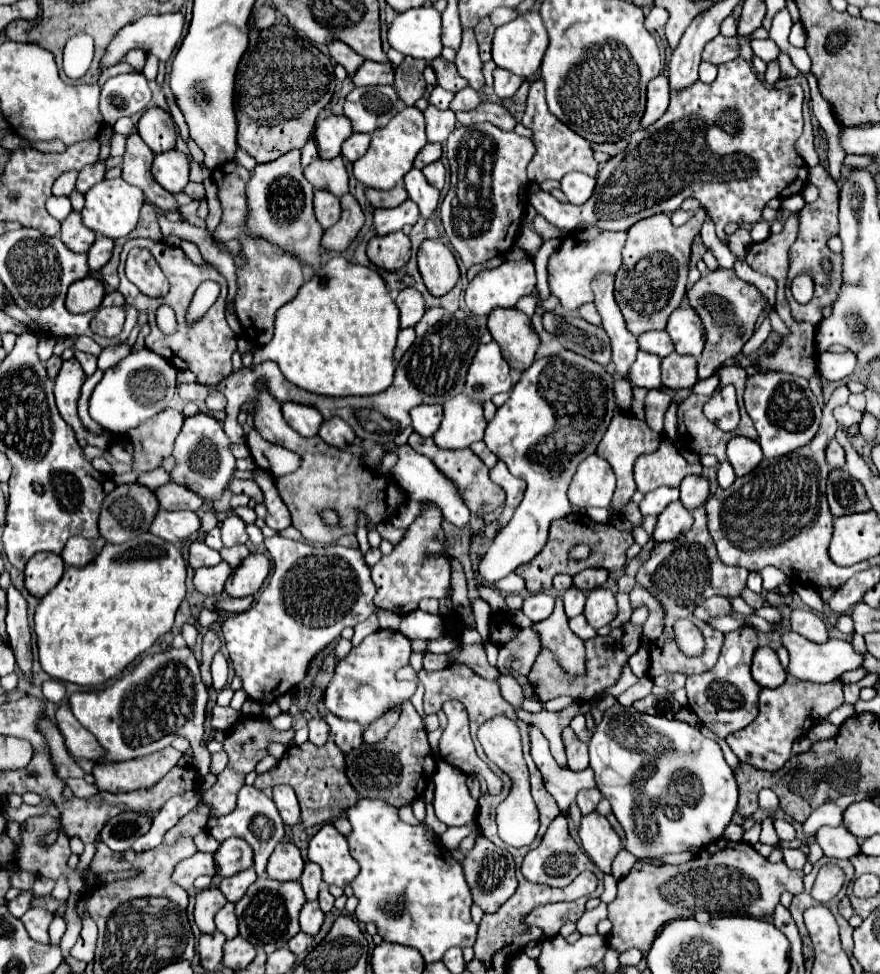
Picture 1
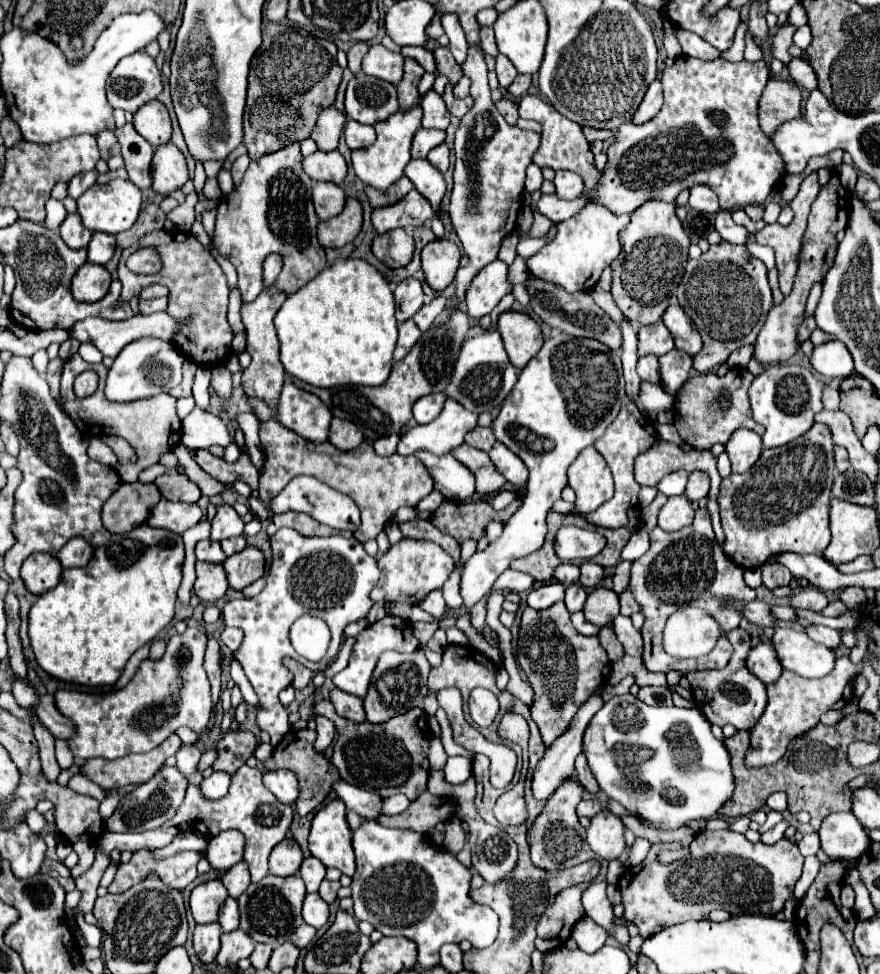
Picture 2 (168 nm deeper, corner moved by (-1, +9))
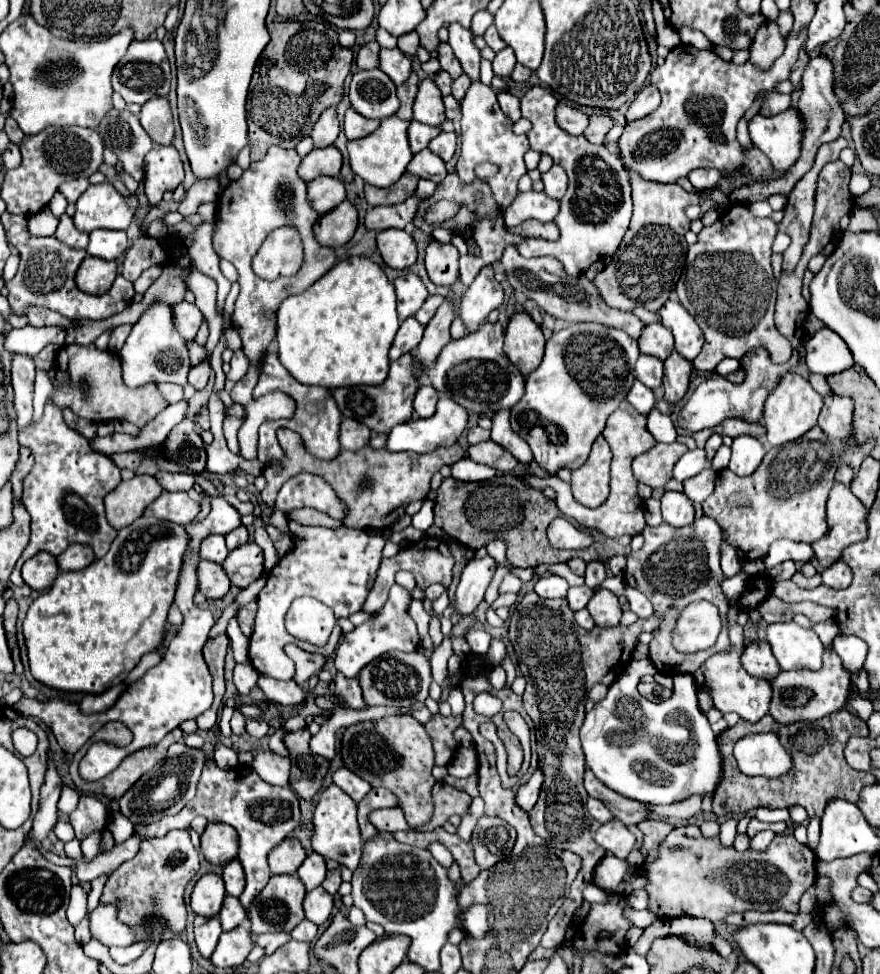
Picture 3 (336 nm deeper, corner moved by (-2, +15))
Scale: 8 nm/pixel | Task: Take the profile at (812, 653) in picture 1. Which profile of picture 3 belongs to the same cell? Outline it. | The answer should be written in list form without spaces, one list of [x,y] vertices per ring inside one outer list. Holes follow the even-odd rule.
[[[796,622],[770,624],[766,630],[766,642],[772,646],[782,670],[818,670],[822,666],[824,646],[818,634]]]

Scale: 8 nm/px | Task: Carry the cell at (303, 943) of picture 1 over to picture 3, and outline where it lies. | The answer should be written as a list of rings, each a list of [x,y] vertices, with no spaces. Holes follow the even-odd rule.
[[[302,920],[290,934],[292,934],[292,938],[294,940],[304,940],[304,942],[312,942],[314,938],[316,938],[316,930],[318,930],[318,926],[314,924],[314,922],[310,922],[310,920]]]

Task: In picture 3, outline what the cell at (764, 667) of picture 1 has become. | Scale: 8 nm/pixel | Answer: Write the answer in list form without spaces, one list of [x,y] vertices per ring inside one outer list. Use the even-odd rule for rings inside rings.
[[[762,640],[752,642],[750,646],[746,646],[740,662],[742,662],[742,668],[750,676],[764,678],[764,680],[772,680],[780,672],[778,662],[774,660],[774,654],[770,652],[770,644],[762,642]]]

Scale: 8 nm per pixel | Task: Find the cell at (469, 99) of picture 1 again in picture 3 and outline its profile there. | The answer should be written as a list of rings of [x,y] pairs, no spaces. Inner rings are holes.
[[[462,74],[460,78],[456,78],[456,80],[452,82],[452,96],[454,96],[454,98],[460,102],[460,100],[464,98],[466,90],[470,88],[470,84],[472,84],[472,82],[470,82],[470,78],[468,78],[466,74]]]

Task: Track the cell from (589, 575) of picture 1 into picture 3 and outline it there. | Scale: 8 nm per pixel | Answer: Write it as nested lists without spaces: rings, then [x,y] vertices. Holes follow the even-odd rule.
[[[590,562],[586,568],[586,586],[596,590],[606,580],[606,568],[602,562]]]

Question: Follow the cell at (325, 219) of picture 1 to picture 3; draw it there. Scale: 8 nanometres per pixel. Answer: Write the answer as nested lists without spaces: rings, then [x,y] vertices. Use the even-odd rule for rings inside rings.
[[[320,176],[308,182],[308,202],[322,216],[346,198],[344,184],[332,176]]]

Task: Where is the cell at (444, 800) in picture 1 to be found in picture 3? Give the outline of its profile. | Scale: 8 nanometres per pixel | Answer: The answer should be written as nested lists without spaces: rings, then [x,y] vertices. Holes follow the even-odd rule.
[[[458,748],[454,760],[448,766],[448,774],[456,778],[468,778],[478,768],[478,754],[474,748]]]

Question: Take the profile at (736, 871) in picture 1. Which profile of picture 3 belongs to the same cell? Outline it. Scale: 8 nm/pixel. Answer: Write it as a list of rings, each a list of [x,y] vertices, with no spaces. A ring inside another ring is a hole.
[[[684,826],[674,828],[668,838],[660,844],[660,856],[652,864],[644,864],[640,874],[650,880],[646,892],[650,894],[650,910],[660,914],[660,918],[672,920],[680,916],[698,916],[708,920],[720,920],[732,912],[746,912],[746,910],[786,910],[798,914],[798,900],[802,892],[816,880],[816,854],[796,842],[792,834],[782,834],[772,840],[766,852],[736,852],[734,848],[724,848],[718,838],[704,838],[698,826]]]

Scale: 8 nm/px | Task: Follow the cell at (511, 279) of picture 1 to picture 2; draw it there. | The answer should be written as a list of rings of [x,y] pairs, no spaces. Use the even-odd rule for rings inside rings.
[[[495,260],[487,264],[467,288],[465,304],[467,314],[471,318],[483,318],[485,314],[491,314],[493,308],[499,304],[499,300],[513,290],[513,284],[509,282],[509,266],[501,260]]]

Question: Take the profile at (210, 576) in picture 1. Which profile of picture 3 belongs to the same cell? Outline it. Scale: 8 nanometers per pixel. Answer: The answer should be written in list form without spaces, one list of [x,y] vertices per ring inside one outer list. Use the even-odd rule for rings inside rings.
[[[200,560],[198,580],[200,580],[198,590],[210,600],[222,598],[230,588],[230,580],[228,580],[224,568],[220,564],[214,564],[208,560]]]

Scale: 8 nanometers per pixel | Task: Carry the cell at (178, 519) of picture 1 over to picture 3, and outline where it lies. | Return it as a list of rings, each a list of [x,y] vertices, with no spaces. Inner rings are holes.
[[[162,492],[148,508],[146,516],[154,516],[158,520],[170,520],[174,524],[188,524],[200,512],[200,504],[194,502],[186,492]]]

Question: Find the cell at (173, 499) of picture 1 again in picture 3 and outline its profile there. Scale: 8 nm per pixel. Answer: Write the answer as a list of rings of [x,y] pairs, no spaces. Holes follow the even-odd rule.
[[[158,470],[156,472],[156,480],[160,482],[160,486],[166,492],[188,492],[194,486],[194,474],[190,472],[166,472],[166,470]]]

